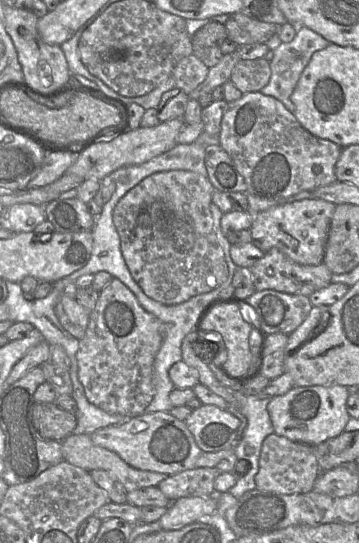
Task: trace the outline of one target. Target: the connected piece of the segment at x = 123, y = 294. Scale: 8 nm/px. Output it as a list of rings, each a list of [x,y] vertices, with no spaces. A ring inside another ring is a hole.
[[[119,279],[112,281],[99,292],[84,337],[79,340],[75,355],[78,365],[78,379],[88,401],[105,412],[127,418],[145,413],[154,396],[153,365],[164,340],[164,324],[152,313],[146,311],[134,293]]]

